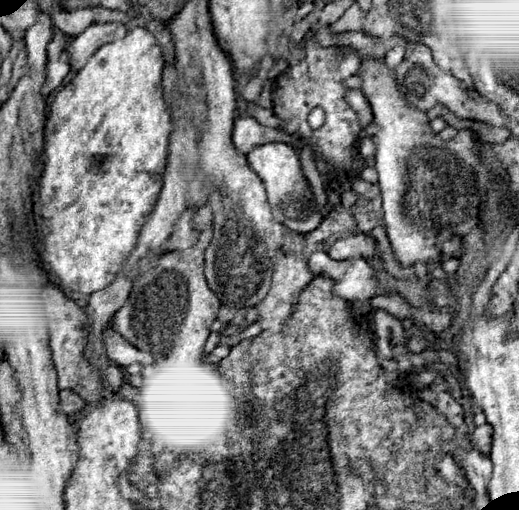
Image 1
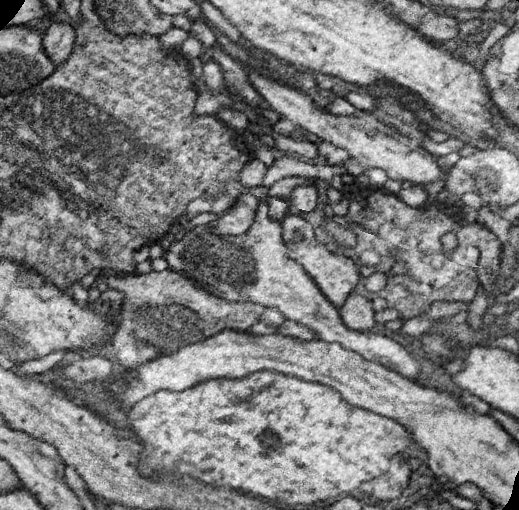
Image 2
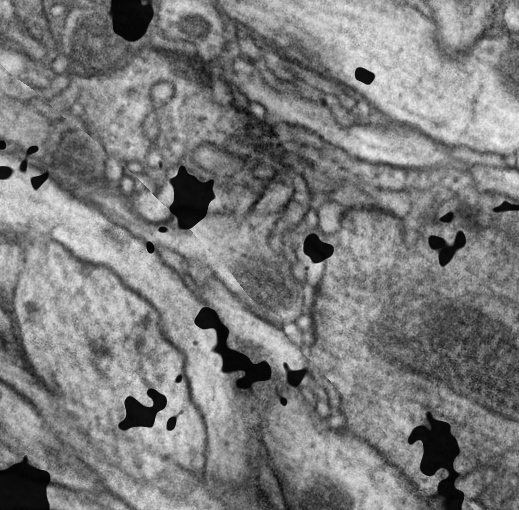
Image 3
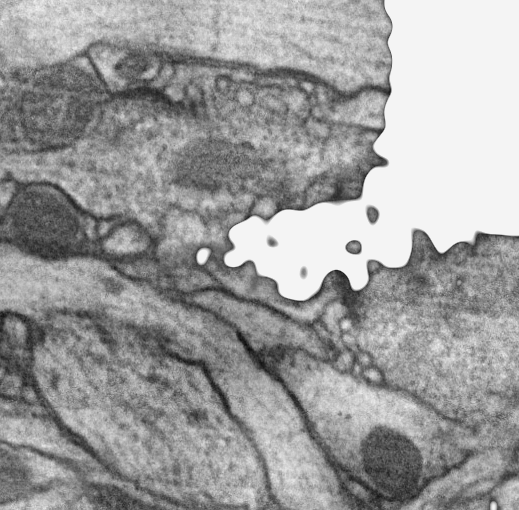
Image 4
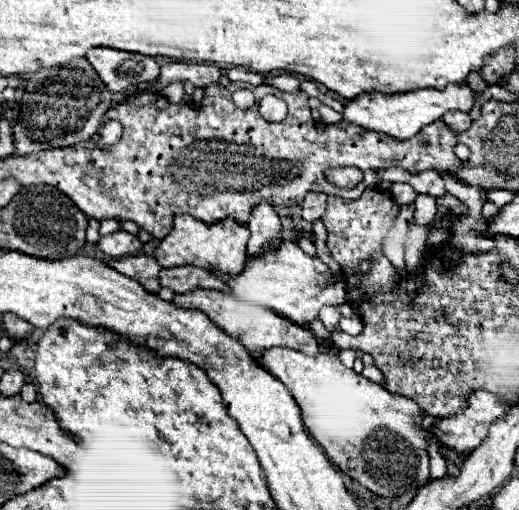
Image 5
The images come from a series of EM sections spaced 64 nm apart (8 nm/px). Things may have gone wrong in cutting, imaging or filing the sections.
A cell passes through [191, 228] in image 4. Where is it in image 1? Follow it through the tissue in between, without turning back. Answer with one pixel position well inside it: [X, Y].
[288, 193]

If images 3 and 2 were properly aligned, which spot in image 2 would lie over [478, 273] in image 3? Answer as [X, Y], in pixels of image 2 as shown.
[123, 83]

